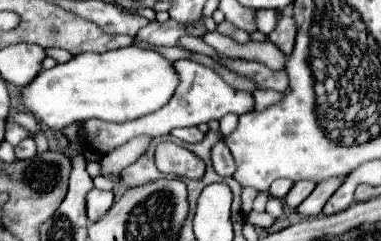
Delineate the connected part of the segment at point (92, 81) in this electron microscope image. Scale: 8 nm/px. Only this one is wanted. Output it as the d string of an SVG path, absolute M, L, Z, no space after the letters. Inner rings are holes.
M127 46L105 54L79 54L51 70L41 70L27 86L19 88L21 106L51 130L63 130L73 122L99 118L127 122L159 110L177 88L173 64L157 50Z

